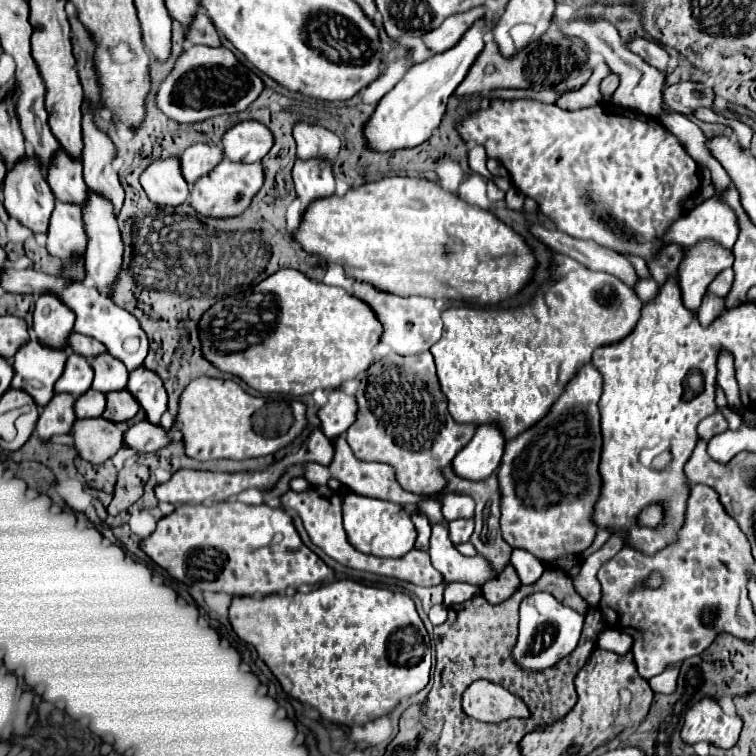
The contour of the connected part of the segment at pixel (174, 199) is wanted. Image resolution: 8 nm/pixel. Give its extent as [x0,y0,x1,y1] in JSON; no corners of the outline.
[140,157,188,207]

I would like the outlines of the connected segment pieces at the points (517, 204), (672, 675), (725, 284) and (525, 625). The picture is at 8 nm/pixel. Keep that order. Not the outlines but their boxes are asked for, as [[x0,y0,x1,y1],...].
[[506,187,524,211],[648,669,676,693],[708,269,734,297],[512,605,584,671]]

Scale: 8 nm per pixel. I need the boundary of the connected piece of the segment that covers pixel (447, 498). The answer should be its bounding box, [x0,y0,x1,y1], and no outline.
[442,493,474,521]

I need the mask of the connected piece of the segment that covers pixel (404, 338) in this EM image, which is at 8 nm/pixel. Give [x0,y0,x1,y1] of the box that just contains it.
[354,281,442,358]

